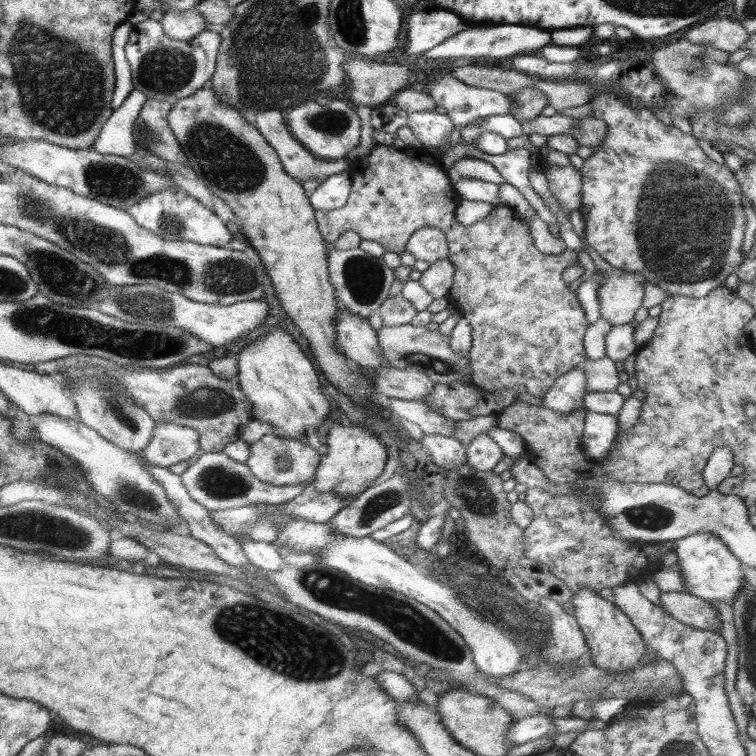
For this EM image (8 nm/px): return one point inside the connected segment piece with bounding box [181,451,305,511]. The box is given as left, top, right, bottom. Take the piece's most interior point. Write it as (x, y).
(213, 479)

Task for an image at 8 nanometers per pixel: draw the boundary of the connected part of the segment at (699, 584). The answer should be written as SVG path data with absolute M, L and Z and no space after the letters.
M695 532L669 542L673 544L679 558L677 563L683 574L684 592L705 601L721 600L732 604L743 587L742 564L724 542L711 532Z

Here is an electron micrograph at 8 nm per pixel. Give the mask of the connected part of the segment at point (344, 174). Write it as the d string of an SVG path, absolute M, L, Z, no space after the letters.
M346 169L332 174L312 192L309 202L315 211L336 210L346 205L351 192L351 174Z

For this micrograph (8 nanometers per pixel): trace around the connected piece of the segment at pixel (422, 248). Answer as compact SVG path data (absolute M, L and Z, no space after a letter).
M424 227L416 230L407 240L405 251L416 260L424 260L429 265L448 258L447 240L441 237L438 228Z

